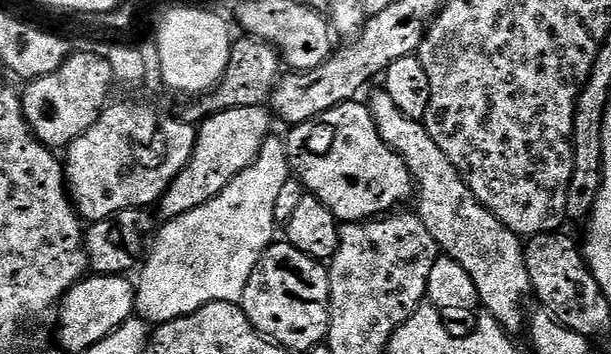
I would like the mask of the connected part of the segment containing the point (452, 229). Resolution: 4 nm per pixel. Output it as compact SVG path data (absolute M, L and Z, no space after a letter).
M376 89L376 92L371 95L370 101L368 100L368 108L374 117L375 124L378 125L379 136L399 155L403 156L407 167L411 169L412 180L417 191L416 199L417 201L419 199L414 211L420 216L426 229L430 229L430 237L434 237L434 241L440 246L441 252L445 256L458 262L466 269L467 273L470 273L470 278L474 281L477 290L479 306L487 314L492 315L494 321L498 321L498 325L503 331L508 332L513 337L519 336L519 331L521 334L526 327L526 311L525 315L523 311L524 302L530 299L532 295L532 282L530 281L530 273L526 273L524 243L521 236L515 235L510 229L506 229L506 225L502 225L502 221L498 221L498 217L494 217L494 213L487 211L474 197L474 193L462 181L462 177L454 169L454 165L450 164L450 159L435 144L421 120L406 117L398 109L398 105L394 105L390 95L382 89Z

